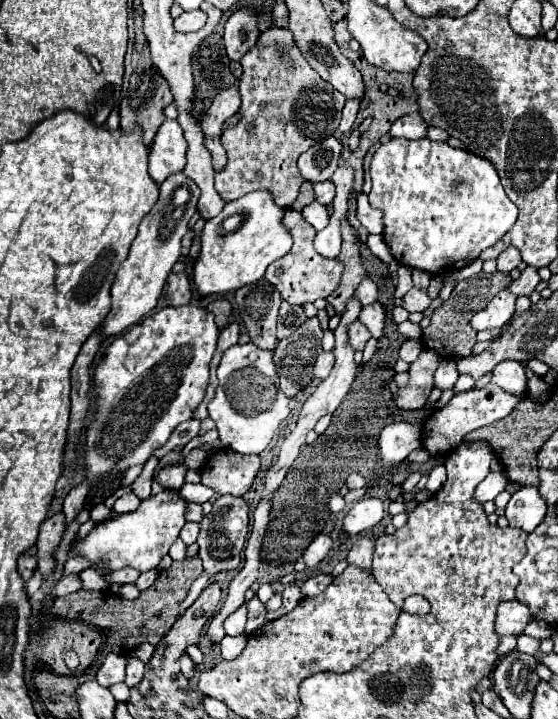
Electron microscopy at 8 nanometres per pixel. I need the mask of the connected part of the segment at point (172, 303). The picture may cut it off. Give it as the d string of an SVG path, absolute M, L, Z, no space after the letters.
M170 273L168 275L168 287L166 287L166 305L168 307L180 307L190 303L190 279L186 273Z

